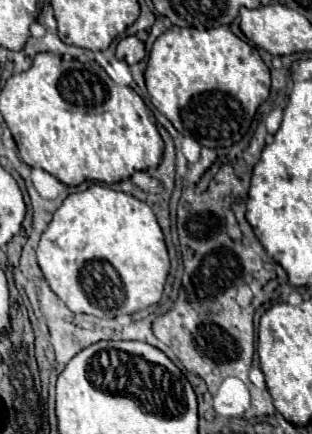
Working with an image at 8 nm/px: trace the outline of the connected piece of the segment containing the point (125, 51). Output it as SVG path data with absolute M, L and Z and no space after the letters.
M126 36L118 42L116 46L116 58L118 60L124 60L128 64L136 64L140 62L142 58L146 56L146 50L144 50L144 44L136 38L136 36Z

